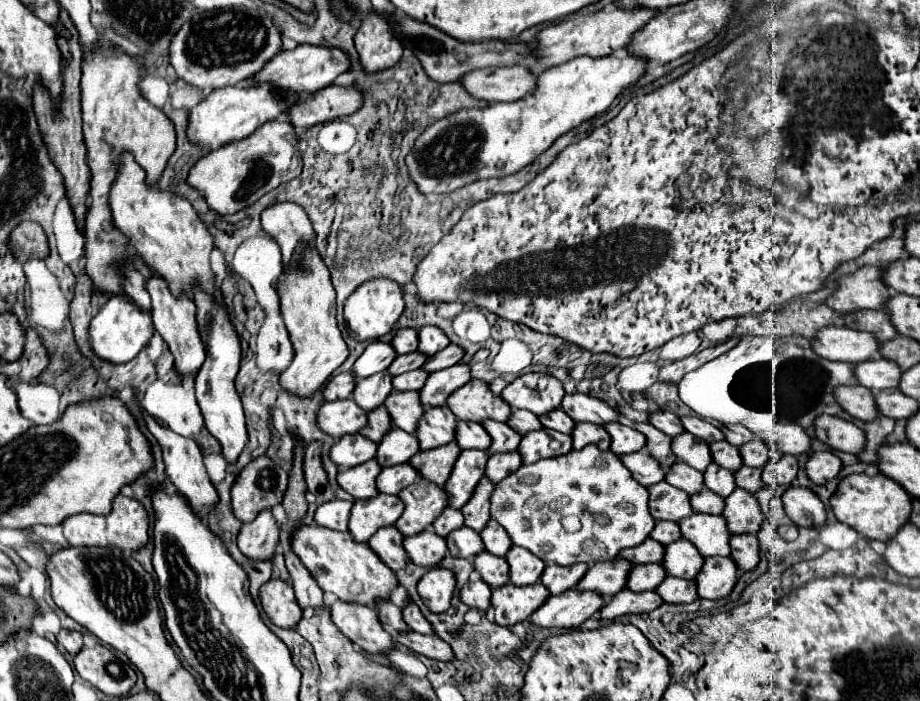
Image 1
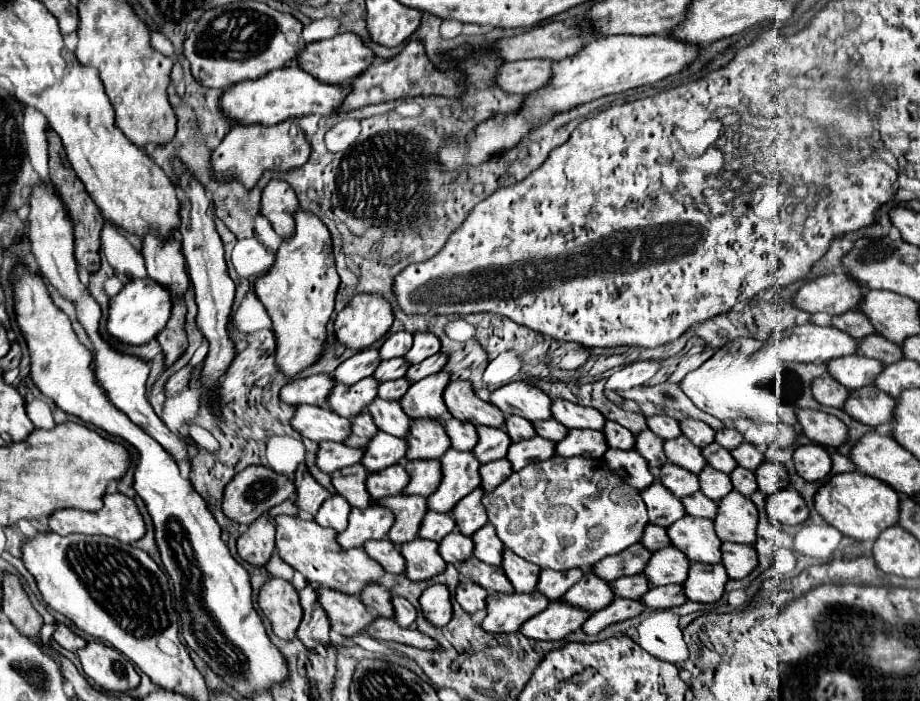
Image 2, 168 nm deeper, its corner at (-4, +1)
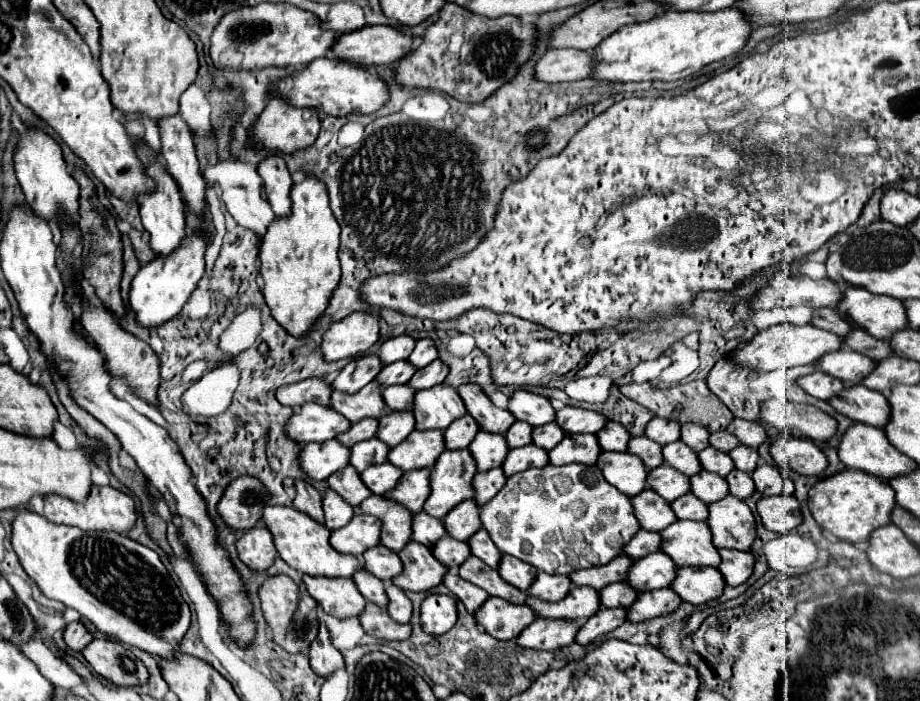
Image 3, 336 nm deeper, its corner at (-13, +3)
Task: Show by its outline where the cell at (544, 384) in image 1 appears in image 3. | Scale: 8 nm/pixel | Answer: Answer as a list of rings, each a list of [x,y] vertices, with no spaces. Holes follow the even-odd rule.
[[[524,389],[514,391],[508,403],[508,411],[516,417],[516,421],[524,421],[532,427],[554,421],[554,409],[550,405],[550,399],[536,393],[528,393]]]

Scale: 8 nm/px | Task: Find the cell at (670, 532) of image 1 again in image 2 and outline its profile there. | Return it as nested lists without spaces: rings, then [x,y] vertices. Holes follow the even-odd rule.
[[[649,523],[649,525],[645,527],[645,533],[643,533],[641,543],[643,543],[649,551],[659,551],[659,549],[671,545],[671,539],[667,537],[667,531],[665,531],[663,527]]]

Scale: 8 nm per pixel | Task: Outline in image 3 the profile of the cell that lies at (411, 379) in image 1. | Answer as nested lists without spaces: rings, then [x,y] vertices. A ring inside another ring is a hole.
[[[392,385],[382,391],[382,397],[390,411],[412,411],[414,407],[414,389],[408,385]]]

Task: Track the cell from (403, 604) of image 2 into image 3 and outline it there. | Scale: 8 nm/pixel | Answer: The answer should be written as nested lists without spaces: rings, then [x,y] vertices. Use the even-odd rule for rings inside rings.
[[[386,581],[384,585],[386,585],[386,595],[388,595],[388,605],[386,605],[388,615],[398,623],[410,623],[412,603],[406,597],[406,593],[390,581]]]

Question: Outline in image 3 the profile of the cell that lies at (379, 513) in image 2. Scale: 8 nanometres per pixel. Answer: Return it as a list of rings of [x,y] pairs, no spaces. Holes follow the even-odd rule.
[[[354,515],[346,527],[340,527],[330,535],[330,545],[338,553],[354,555],[358,559],[368,547],[376,547],[378,543],[380,543],[380,521],[370,515]]]

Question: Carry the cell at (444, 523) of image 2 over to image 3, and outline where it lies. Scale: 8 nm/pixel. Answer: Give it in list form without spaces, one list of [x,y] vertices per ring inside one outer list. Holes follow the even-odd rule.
[[[420,511],[412,517],[412,537],[410,537],[412,541],[432,547],[444,535],[446,535],[446,529],[440,519],[428,517],[424,511]]]

